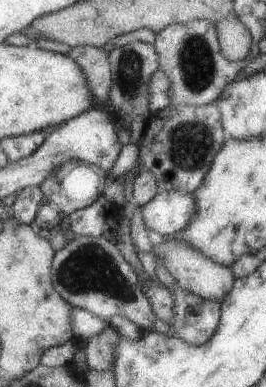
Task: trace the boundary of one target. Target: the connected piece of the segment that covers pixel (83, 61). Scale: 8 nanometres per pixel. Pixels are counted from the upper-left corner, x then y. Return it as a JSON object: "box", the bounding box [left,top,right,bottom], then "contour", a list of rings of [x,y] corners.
{"box":[68,45,111,106],"contour":[[[84,45],[72,47],[68,56],[83,70],[87,86],[98,106],[105,104],[111,85],[108,53],[101,47]]]}

